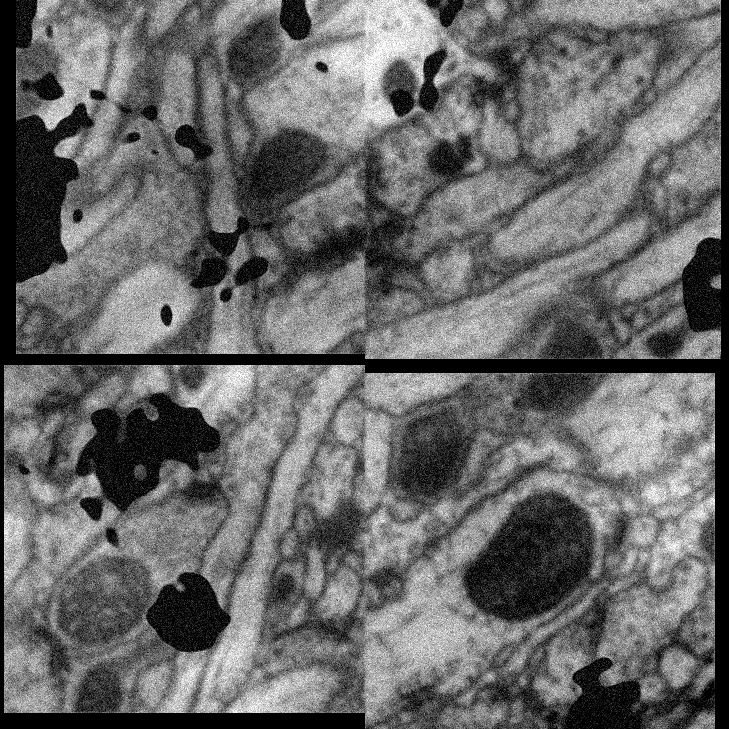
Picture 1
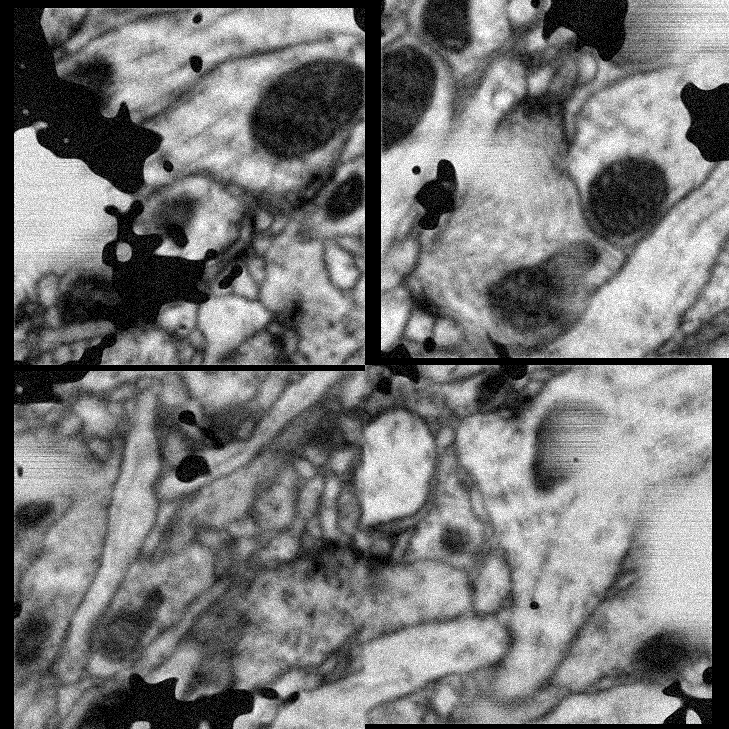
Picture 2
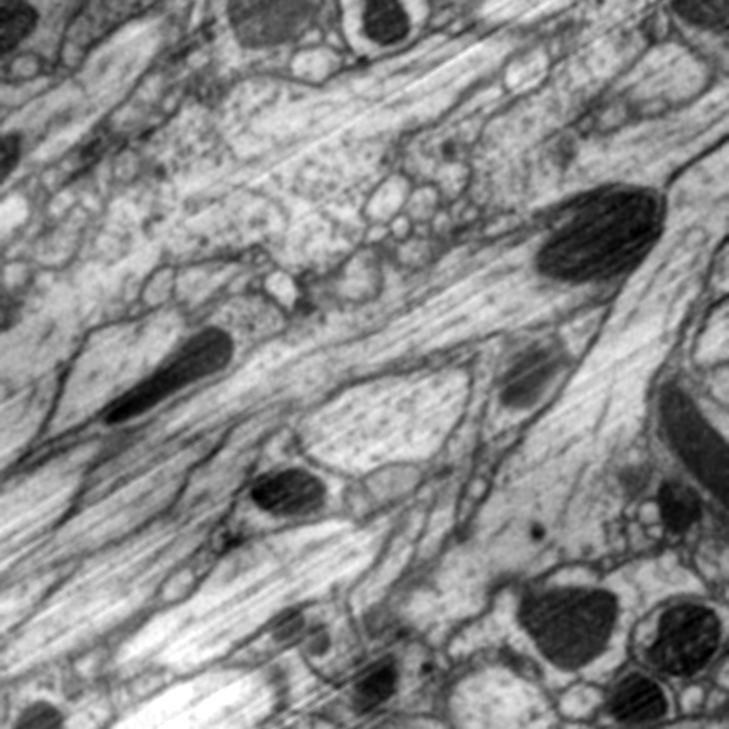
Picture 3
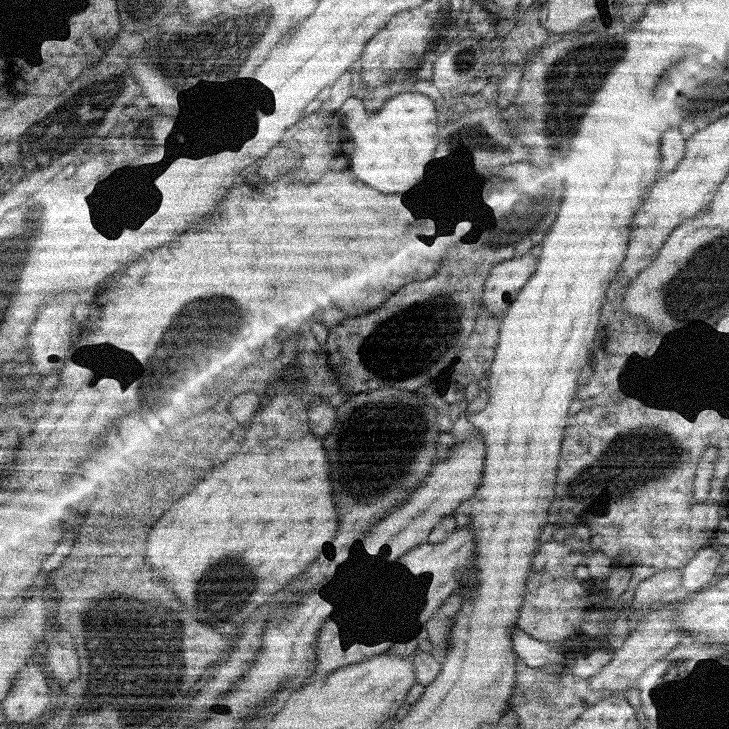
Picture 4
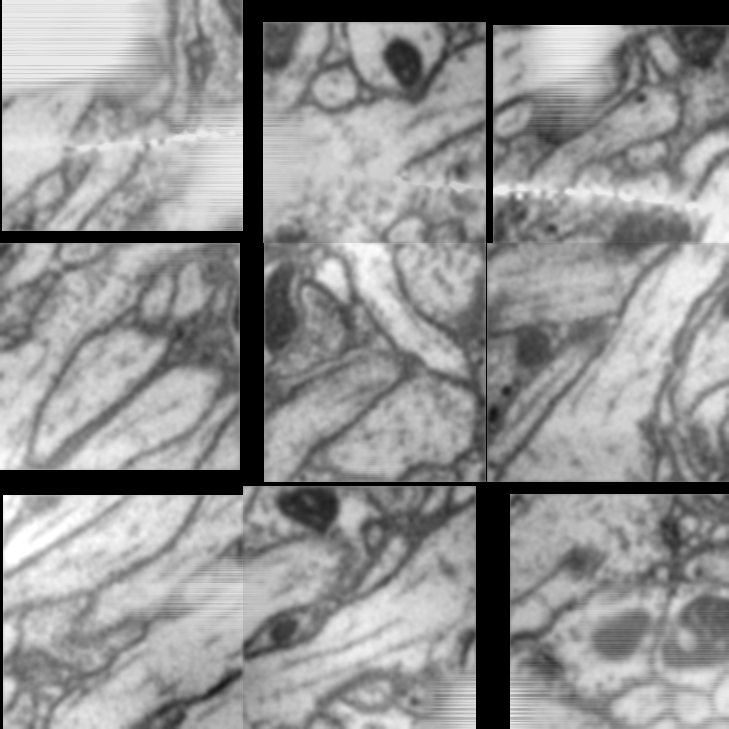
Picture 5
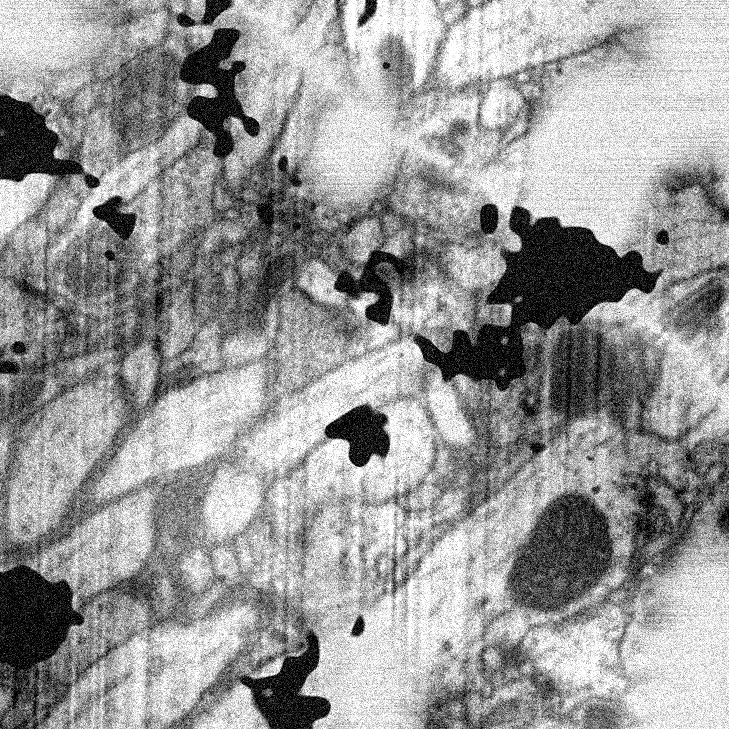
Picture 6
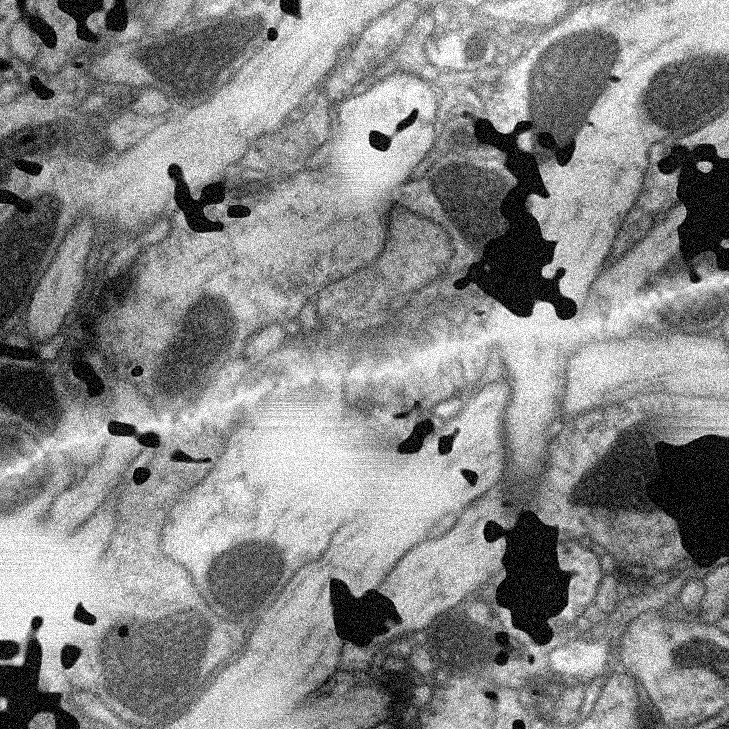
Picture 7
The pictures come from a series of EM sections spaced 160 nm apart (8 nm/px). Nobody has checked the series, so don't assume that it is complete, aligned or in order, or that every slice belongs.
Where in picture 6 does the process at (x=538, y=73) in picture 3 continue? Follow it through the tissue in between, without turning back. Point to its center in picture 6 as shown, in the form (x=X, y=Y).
(x=503, y=103)

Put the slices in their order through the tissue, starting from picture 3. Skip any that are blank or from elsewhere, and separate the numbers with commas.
3, 5, 6, 1, 2, 7, 4

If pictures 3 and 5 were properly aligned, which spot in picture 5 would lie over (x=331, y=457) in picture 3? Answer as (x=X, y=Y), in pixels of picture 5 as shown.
(x=364, y=452)

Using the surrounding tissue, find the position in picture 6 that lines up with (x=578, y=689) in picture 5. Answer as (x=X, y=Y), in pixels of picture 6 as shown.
(x=551, y=689)

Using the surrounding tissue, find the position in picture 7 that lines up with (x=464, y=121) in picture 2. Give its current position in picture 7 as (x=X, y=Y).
(x=96, y=488)

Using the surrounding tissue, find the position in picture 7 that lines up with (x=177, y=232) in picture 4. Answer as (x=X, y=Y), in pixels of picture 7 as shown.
(x=176, y=229)

